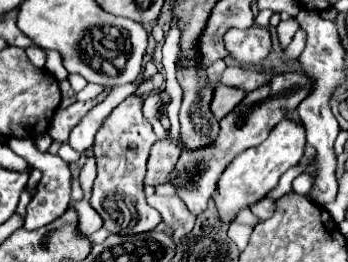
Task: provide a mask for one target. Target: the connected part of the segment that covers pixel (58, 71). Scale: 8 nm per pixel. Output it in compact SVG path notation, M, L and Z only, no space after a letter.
M47 52L47 70L57 78L57 80L65 80L67 78L67 70L61 64L61 56L57 52Z

